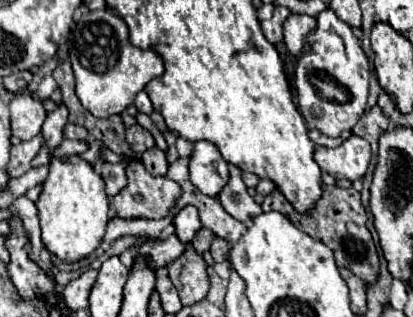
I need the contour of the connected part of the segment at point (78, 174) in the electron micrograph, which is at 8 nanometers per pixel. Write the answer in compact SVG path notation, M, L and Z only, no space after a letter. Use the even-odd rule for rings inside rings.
M80 155L68 159L54 157L50 161L50 173L42 183L40 199L36 201L42 243L62 261L72 263L90 255L102 241L108 223L108 195L104 191L104 179L94 173L94 167Z

